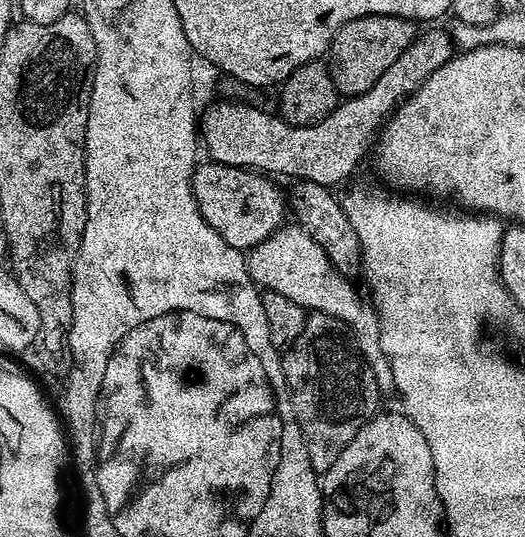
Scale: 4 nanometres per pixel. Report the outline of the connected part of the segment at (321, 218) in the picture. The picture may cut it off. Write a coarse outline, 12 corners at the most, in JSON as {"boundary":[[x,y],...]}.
{"boundary":[[301,180],[294,223],[342,276],[358,277],[363,248],[336,193]]}

